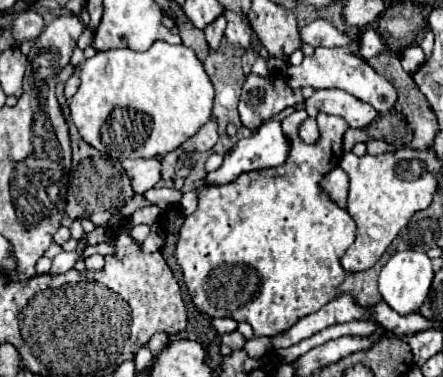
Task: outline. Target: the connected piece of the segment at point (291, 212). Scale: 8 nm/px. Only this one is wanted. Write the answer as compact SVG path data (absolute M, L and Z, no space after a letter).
M295 110L281 122L283 132L291 142L291 152L283 166L245 172L223 186L197 182L195 190L199 194L199 206L185 218L179 230L175 258L183 270L183 280L193 304L209 318L249 322L255 336L277 336L289 330L299 318L305 318L331 302L345 278L339 258L355 240L355 222L349 212L339 208L319 188L321 178L333 170L343 156L341 144L349 126L343 118L321 112L315 118L319 126L319 140L315 144L305 144L299 138L299 126L307 118L307 110Z

